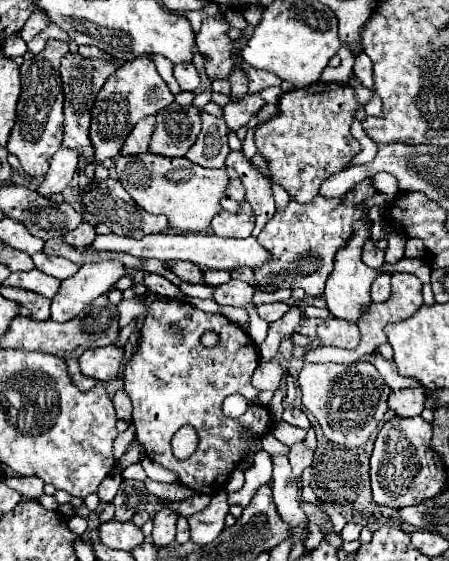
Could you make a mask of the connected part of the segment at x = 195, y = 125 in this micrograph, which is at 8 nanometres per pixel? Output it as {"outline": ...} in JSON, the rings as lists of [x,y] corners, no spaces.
{"outline":[[[173,103],[157,113],[157,125],[149,143],[149,151],[163,157],[185,157],[197,139],[199,129],[199,109]]]}

